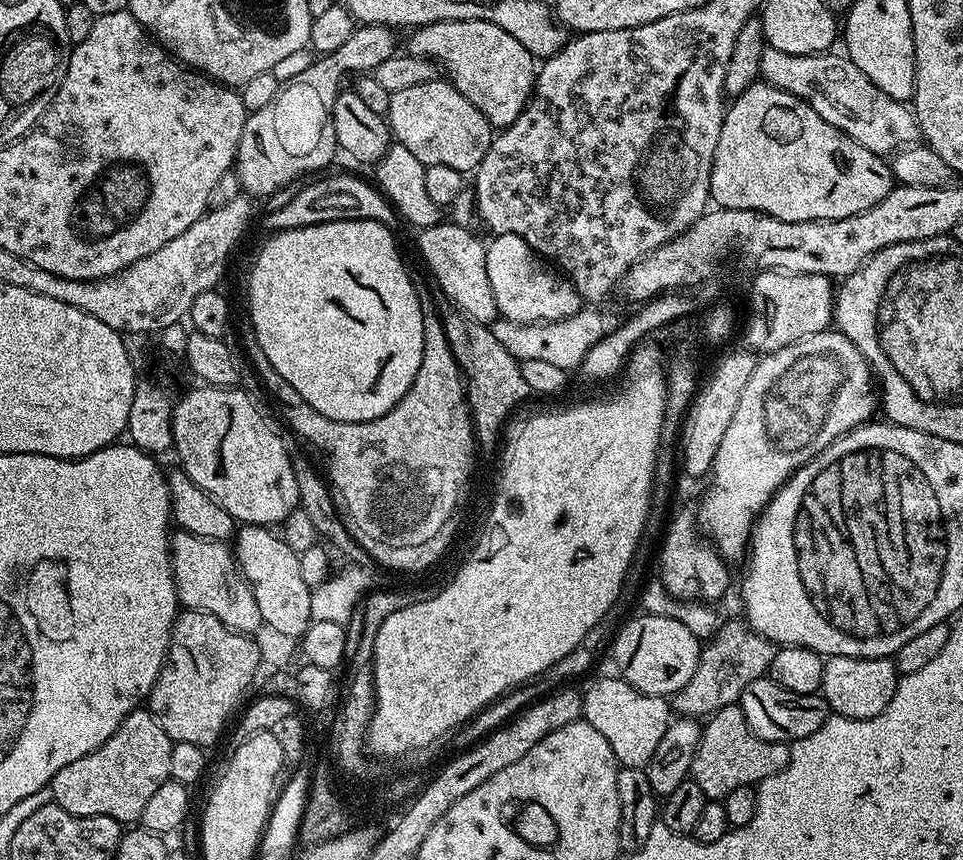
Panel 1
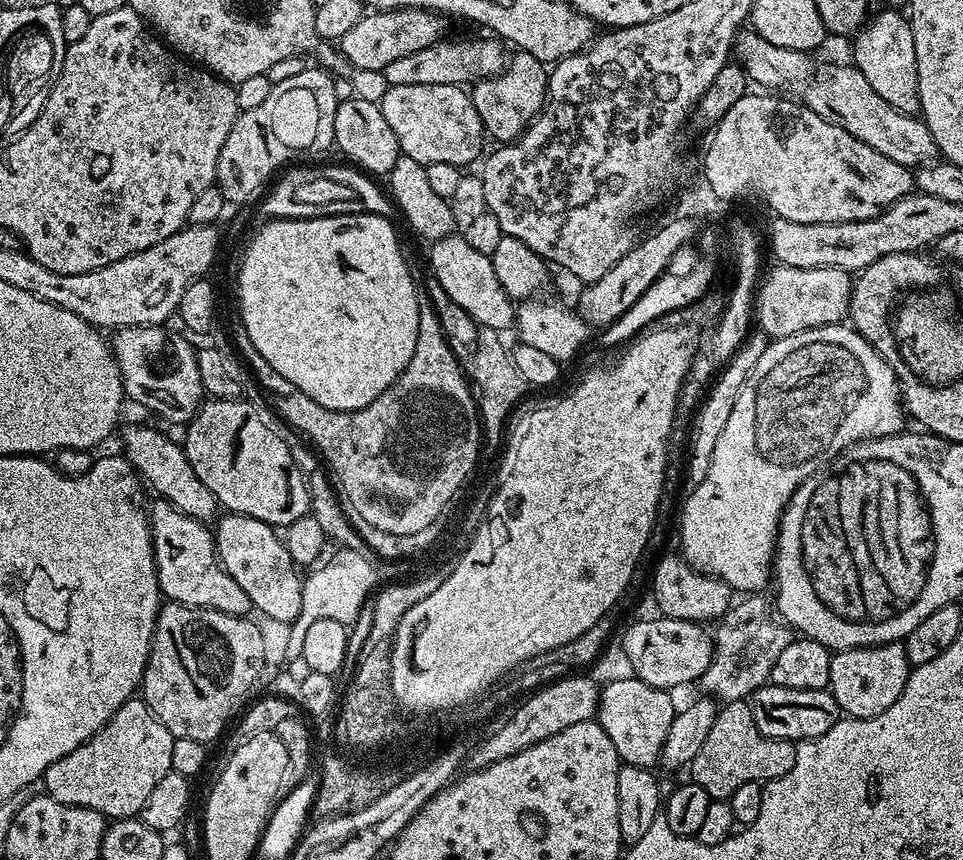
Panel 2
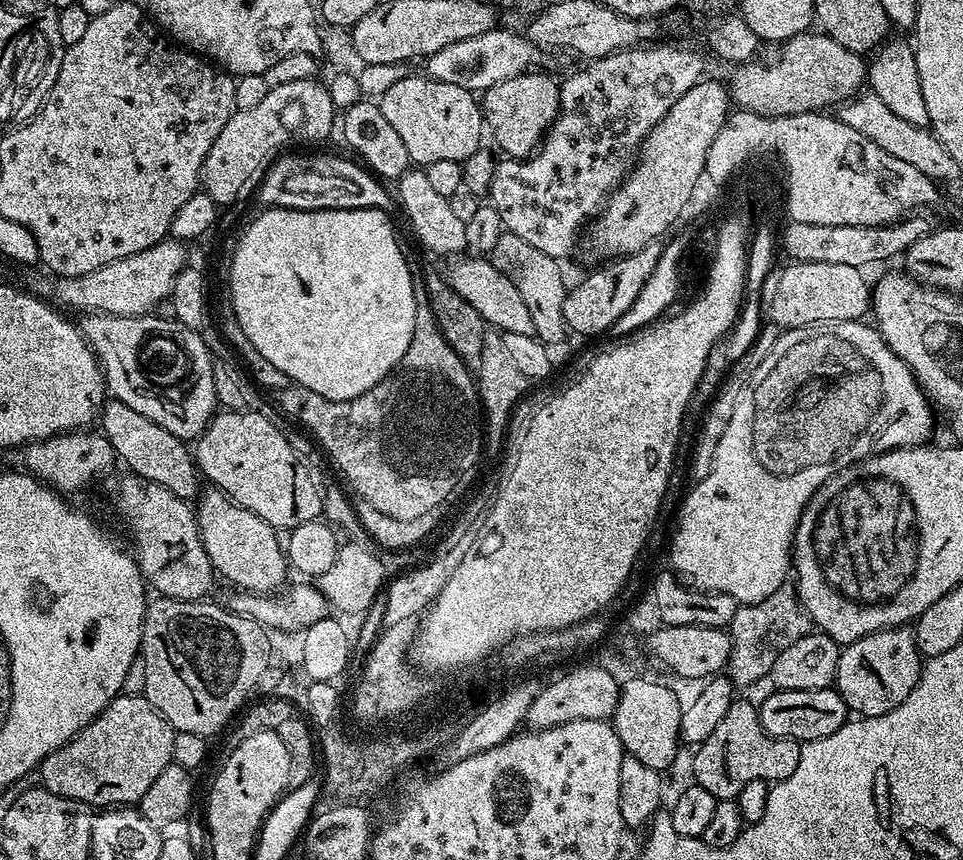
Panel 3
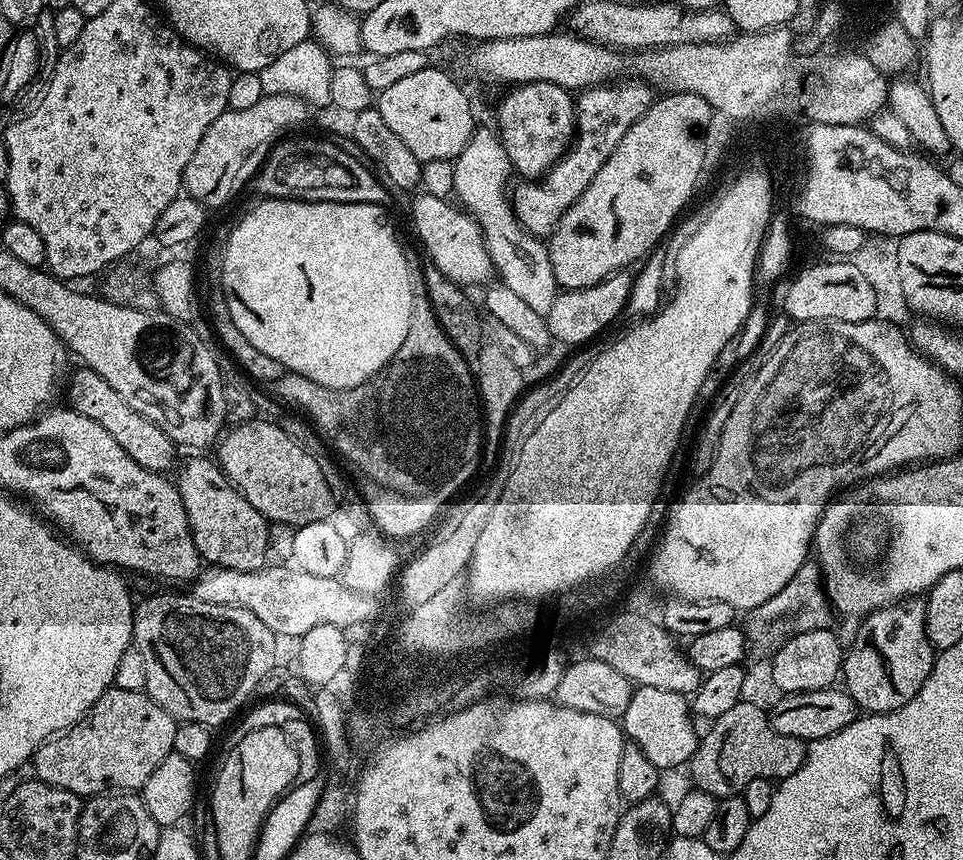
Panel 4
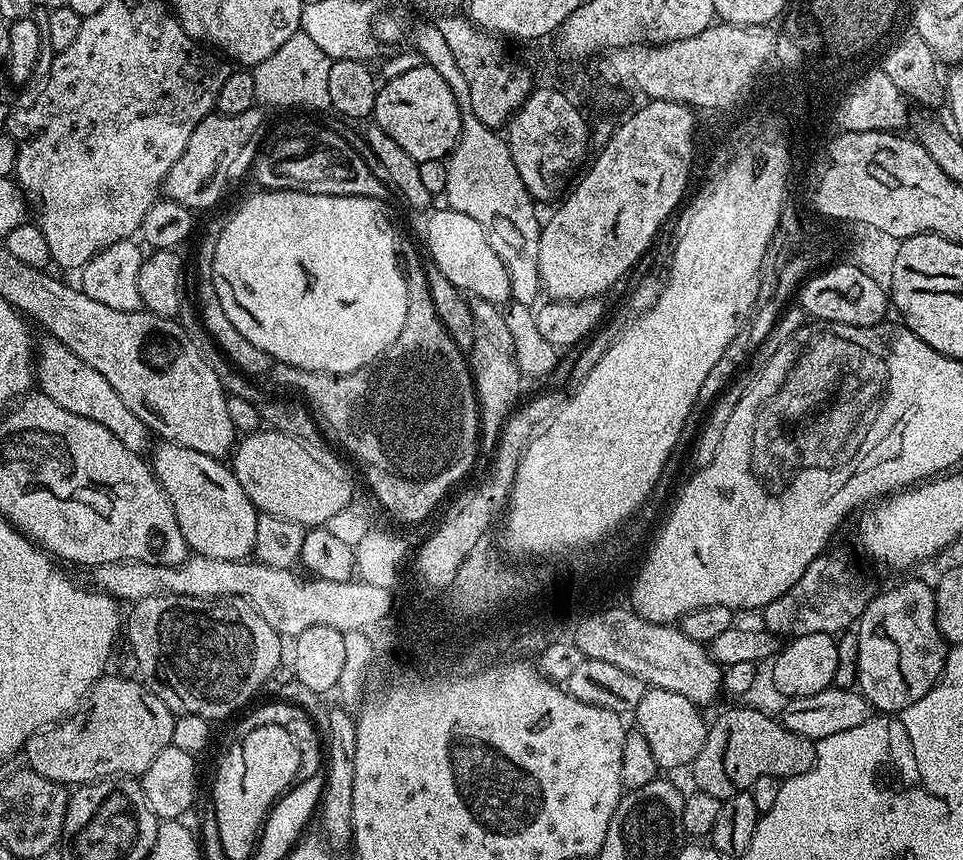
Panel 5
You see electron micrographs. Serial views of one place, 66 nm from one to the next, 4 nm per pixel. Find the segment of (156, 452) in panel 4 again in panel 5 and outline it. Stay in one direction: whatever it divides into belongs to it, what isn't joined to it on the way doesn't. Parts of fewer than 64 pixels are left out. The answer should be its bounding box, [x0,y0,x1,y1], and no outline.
[34,335,150,453]

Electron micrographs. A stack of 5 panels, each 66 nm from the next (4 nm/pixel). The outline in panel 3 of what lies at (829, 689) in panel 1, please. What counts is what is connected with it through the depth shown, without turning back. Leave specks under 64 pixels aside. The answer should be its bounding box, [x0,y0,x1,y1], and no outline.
[834,626,921,718]

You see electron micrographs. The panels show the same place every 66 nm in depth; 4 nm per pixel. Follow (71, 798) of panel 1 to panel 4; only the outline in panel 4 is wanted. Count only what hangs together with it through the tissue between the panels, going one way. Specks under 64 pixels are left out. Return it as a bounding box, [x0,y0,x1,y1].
[34,687,177,798]

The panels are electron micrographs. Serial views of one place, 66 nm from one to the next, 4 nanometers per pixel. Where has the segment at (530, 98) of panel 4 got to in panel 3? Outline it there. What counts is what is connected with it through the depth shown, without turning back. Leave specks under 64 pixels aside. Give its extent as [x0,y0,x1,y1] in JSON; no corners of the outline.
[482,70,560,160]

